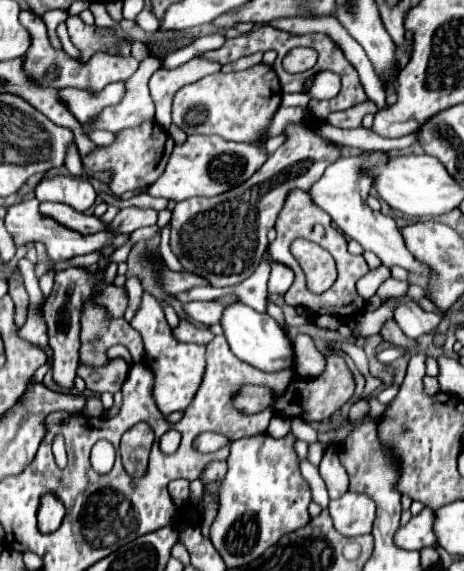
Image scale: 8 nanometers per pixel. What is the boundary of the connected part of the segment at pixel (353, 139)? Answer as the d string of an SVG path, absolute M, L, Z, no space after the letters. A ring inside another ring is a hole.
M326 122L322 126L322 134L324 134L324 138L336 142L341 147L358 148L358 150L386 150L386 152L390 152L390 150L408 148L418 142L418 134L410 134L410 136L396 138L396 140L386 140L386 138L382 140L380 136L374 136L366 128L340 130L340 128L334 128Z

